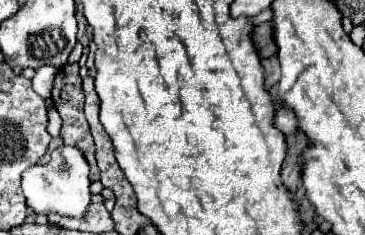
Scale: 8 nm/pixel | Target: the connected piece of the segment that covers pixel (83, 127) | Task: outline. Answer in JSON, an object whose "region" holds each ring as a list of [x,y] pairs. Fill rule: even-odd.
{"region":[[[65,65],[59,69],[53,85],[53,103],[63,119],[61,139],[65,145],[79,147],[91,165],[91,181],[99,181],[99,167],[95,161],[95,143],[89,133],[87,119],[83,115],[83,89],[79,65]]]}

